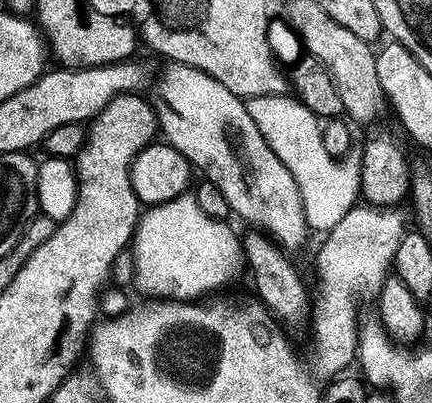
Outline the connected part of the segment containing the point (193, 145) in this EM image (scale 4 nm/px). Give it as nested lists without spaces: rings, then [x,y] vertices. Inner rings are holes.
[[[173,63],[165,67],[167,69],[163,71],[162,78],[154,89],[154,97],[152,96],[152,104],[158,112],[158,128],[161,136],[176,151],[182,152],[191,166],[197,172],[199,169],[203,173],[201,176],[205,180],[220,187],[220,191],[228,199],[231,214],[239,213],[247,221],[247,226],[257,227],[286,251],[300,248],[306,241],[308,226],[304,219],[304,207],[300,191],[296,187],[296,179],[292,179],[288,167],[284,167],[284,163],[276,159],[272,147],[268,147],[264,135],[260,135],[260,127],[252,123],[252,115],[248,115],[246,110],[246,101],[232,95],[232,91],[228,91],[224,83],[212,79],[196,67]]]

